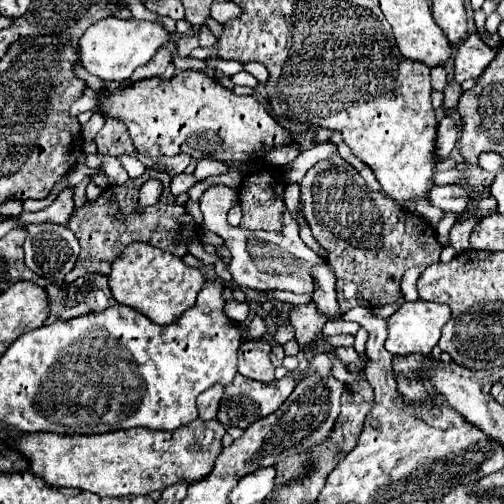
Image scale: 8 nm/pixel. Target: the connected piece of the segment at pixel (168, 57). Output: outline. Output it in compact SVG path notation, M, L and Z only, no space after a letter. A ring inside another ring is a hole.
M161 46L157 50L157 54L153 56L153 60L149 60L149 64L145 64L143 68L137 68L137 72L133 72L129 82L137 82L143 78L151 78L151 76L161 76L163 80L169 80L173 74L175 74L173 54L165 46Z

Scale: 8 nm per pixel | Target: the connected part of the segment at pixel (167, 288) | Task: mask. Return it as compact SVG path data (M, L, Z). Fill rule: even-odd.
M129 244L129 248L125 248L117 260L113 260L107 278L117 304L131 306L161 326L175 322L185 310L189 310L205 284L199 268L189 268L181 258L161 252L149 244Z

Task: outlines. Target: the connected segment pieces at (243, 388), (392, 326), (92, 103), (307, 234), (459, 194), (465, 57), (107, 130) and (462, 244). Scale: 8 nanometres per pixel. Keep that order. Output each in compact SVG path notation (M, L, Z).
M235 376L233 382L229 386L225 386L225 394L221 398L221 404L219 404L219 412L217 412L217 420L229 428L229 426L237 426L237 428L247 428L251 426L257 418L263 418L263 416L269 416L273 410L277 410L285 400L287 396L293 392L295 388L295 380L291 380L289 376L283 376L281 380L275 380L271 384L263 384L263 382L255 382L255 380L249 380L245 376Z
M423 300L403 302L395 310L395 314L389 316L389 320L387 320L389 334L387 334L387 340L385 340L385 348L391 354L399 354L399 356L405 356L405 354L423 354L423 356L427 356L437 346L439 336L441 336L441 328L449 318L451 318L451 312L449 312L447 304L423 302Z
M85 88L85 90L83 90L83 96L73 102L73 106L71 106L71 116L77 118L81 112L95 110L95 108L97 108L97 102L99 102L97 92L93 92L91 88Z
M297 212L297 220L299 220L299 224L301 224L301 240L303 240L311 250L315 250L317 254L325 256L325 250L323 250L321 244L317 244L317 240L311 236L311 230L307 228L307 222L303 220L303 214L301 214L301 212Z
M433 186L427 192L427 200L429 204L441 208L441 210L453 210L453 212L463 212L469 198L465 188L461 186Z
M479 34L467 36L455 56L455 80L463 82L469 78L479 78L483 70L491 64L495 58L495 50L485 46L485 42L479 38Z
M105 120L105 126L101 128L101 132L95 138L95 144L99 148L99 154L107 154L107 156L137 156L137 150L133 146L133 142L129 140L129 132L125 132L125 126L117 120Z
M469 216L463 222L457 222L451 230L449 230L449 242L451 246L457 250L457 254L467 252L469 250L469 232L473 230L473 226L477 224L477 216Z

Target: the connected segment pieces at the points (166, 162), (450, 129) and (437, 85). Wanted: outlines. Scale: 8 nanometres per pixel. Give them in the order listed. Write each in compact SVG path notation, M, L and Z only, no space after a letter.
M181 154L181 156L173 156L173 158L163 158L163 160L159 160L159 164L165 166L165 172L169 176L177 176L177 174L183 174L183 170L189 164L189 160L191 160L191 156Z
M443 116L437 122L437 138L435 138L435 156L439 160L449 158L453 146L457 142L457 126L451 116Z
M431 68L431 84L435 90L443 90L447 84L445 68Z

